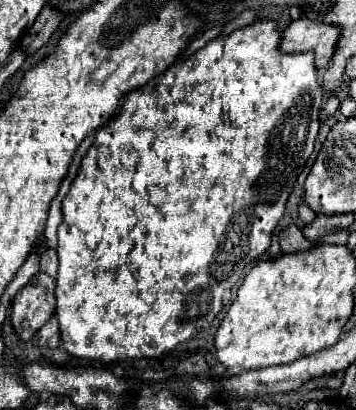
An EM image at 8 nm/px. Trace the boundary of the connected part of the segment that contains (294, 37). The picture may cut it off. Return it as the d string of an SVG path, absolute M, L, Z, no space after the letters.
M308 18L294 20L284 32L282 32L282 52L306 52L314 50L316 54L316 68L324 72L334 56L336 42L340 38L340 28L334 24L314 22Z

